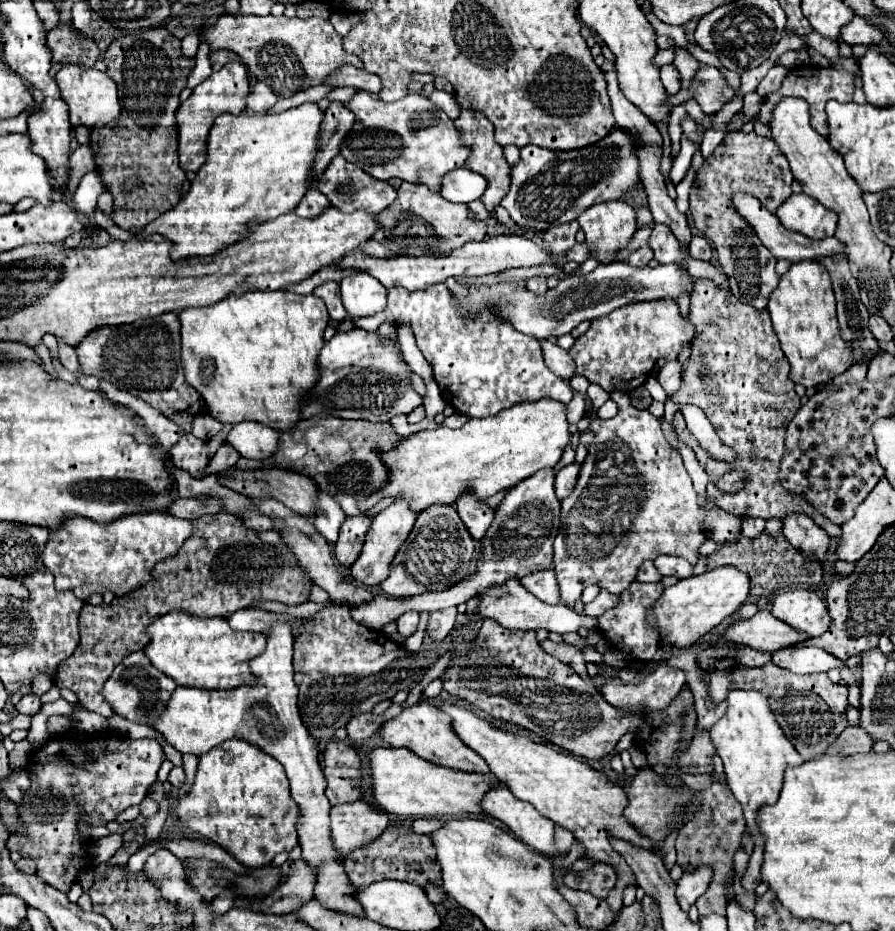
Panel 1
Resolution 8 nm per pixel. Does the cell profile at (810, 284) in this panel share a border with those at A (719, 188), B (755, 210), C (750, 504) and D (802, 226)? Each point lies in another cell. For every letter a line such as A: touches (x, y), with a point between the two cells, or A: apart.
A: touches (771, 291)
B: touches (804, 260)
C: touches (780, 346)
D: apart

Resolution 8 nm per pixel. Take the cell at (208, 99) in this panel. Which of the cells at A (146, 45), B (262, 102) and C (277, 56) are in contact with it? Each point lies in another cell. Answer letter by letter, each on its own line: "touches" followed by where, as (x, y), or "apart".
A: touches (177, 140)
B: touches (245, 97)
C: touches (245, 66)

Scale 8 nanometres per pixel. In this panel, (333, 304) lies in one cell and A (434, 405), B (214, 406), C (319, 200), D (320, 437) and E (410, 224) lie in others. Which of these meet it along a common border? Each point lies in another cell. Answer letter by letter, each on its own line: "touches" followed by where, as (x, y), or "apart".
A: apart
B: touches (327, 311)
C: apart
D: apart
E: apart

